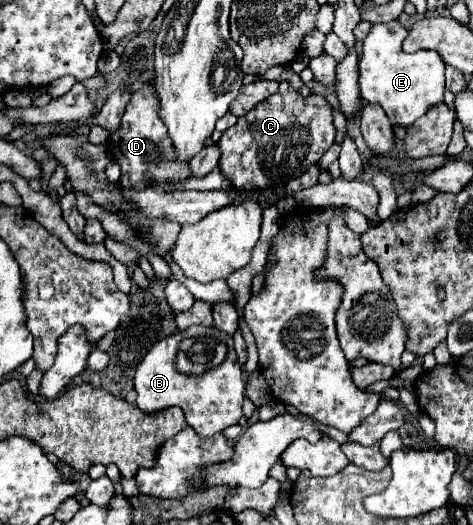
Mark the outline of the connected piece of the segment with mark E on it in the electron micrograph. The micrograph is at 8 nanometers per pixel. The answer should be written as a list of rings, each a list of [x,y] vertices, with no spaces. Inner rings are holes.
[[[393,20],[389,24],[375,24],[363,42],[359,62],[359,86],[361,98],[367,104],[379,104],[391,124],[409,128],[417,118],[427,114],[429,108],[443,102],[445,94],[445,62],[433,50],[419,50],[405,54],[401,40],[405,40],[407,28]]]

